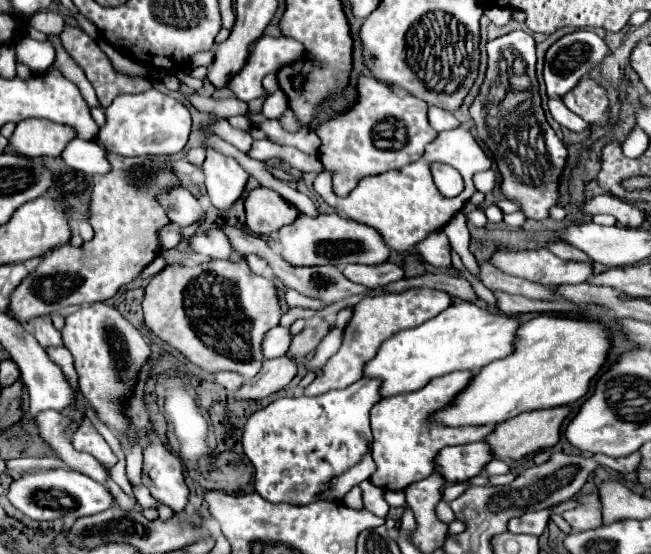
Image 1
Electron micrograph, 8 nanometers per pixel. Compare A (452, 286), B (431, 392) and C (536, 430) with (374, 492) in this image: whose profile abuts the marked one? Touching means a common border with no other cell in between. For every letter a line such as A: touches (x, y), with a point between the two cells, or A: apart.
A: apart
B: touches (376, 485)
C: apart

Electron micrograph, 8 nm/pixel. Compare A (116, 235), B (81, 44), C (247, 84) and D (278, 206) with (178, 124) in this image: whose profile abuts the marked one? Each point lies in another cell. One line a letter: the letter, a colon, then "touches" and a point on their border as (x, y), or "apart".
A: touches (135, 156)
B: touches (127, 93)
C: apart
D: apart

